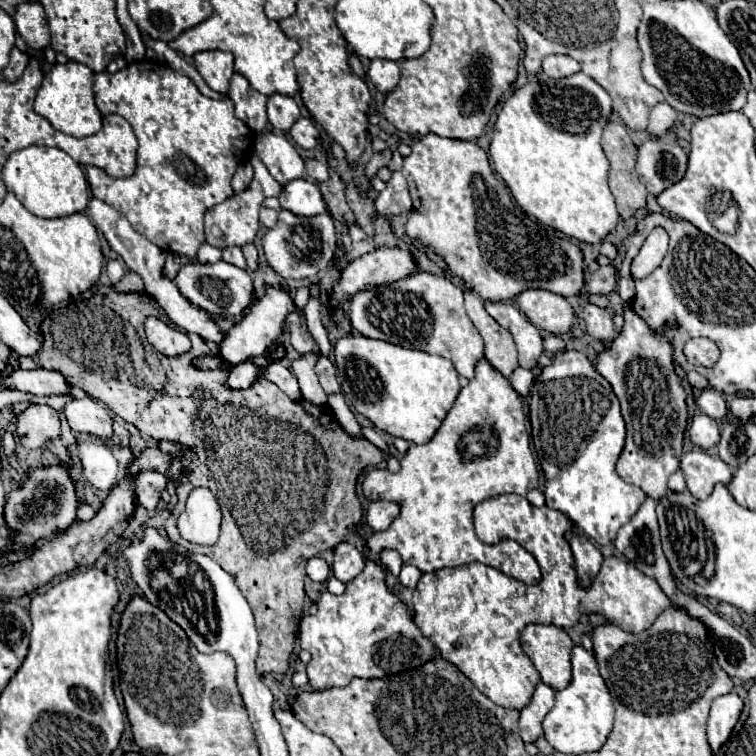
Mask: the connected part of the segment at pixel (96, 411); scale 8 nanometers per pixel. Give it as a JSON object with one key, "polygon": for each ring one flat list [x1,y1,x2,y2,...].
{"polygon":[[94,398,68,402,64,406,64,418,74,432,94,434,100,438,112,436,112,418,108,414,108,408]]}

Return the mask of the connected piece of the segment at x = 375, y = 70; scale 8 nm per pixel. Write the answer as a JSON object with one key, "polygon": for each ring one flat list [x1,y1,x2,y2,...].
{"polygon":[[372,60,370,68,368,68,368,76,372,80,372,84,380,90,380,92,390,92,396,84,398,84,398,78,400,78,400,68,396,62,392,60]]}

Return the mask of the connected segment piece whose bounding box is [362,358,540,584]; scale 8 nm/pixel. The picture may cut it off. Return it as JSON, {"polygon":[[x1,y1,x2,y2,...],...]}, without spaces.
{"polygon":[[486,358,478,360,474,378,468,382,468,386,460,390,454,406,448,410,434,438,422,446,412,444,404,454,404,458,400,460,402,468,398,474,392,474,388,470,372,470,370,474,366,474,362,482,366,498,394,500,402,506,400,516,394,520,390,528,386,528,384,532,372,534,366,540,366,546,370,548,370,552,378,554,384,548,398,550,404,564,412,564,422,572,434,572,446,566,460,566,460,564,478,560,526,584,538,582,540,568,530,552,526,552,514,540,506,538,498,544,486,545,476,538,474,524,472,524,472,510,478,502,500,494,526,496,528,490,538,488,540,474,530,449,530,435,526,430,525,419,526,414,522,410,522,400,518,392,510,386,510,382,502,376,500,370,490,366]]}

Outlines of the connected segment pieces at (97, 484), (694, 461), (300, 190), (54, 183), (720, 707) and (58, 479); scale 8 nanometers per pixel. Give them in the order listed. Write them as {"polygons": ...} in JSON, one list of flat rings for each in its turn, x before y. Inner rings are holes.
{"polygons":[[[82,442,76,448,84,476,98,490,110,490,118,482,118,462,104,444]],[[694,448,682,456,680,468,684,472,688,490,696,498,706,498,714,484,722,482,728,484,732,480,732,472,726,462,722,462,718,456,708,454,702,448]],[[296,178,282,186,278,200,282,208,298,216,314,216,326,212,326,202,318,190,318,184,304,178]],[[28,146,10,154,2,168,6,188,26,206,28,212,40,218,62,218,84,212,88,206,88,182,82,166,74,162,64,150,48,146]],[[736,692,718,696,712,702,708,718,708,744,714,752,728,740,732,728,736,726,742,712,742,698]],[[52,464,52,466,32,468,28,472,26,482,8,494,8,500,4,506,8,540,14,544,20,544,22,550,34,548,34,544,40,538,48,538,72,526,76,522,78,504,80,502,76,496,76,484,70,478,70,466]]]}

